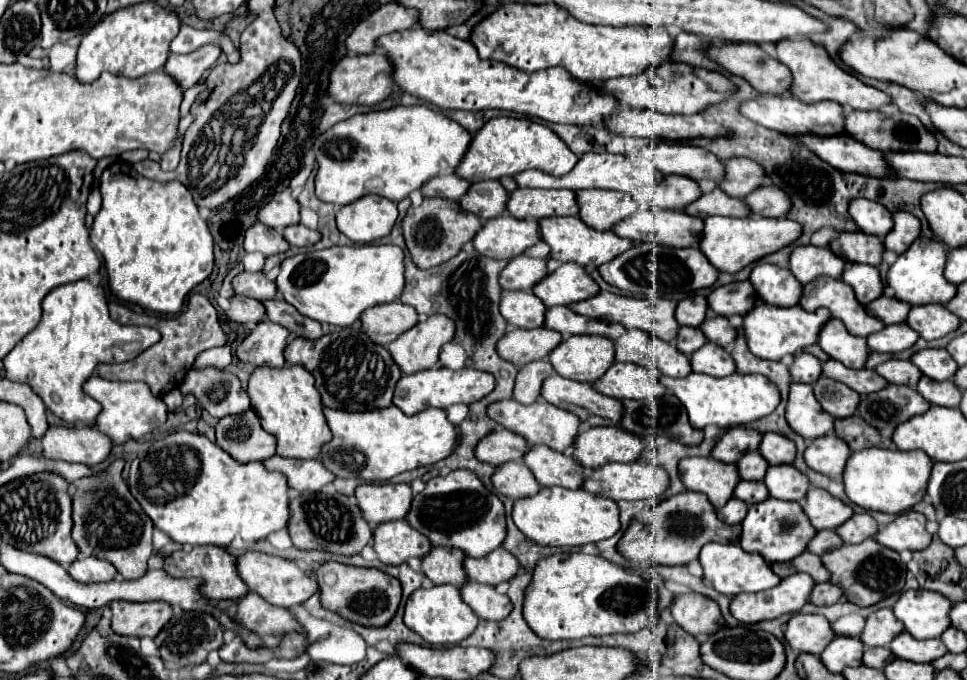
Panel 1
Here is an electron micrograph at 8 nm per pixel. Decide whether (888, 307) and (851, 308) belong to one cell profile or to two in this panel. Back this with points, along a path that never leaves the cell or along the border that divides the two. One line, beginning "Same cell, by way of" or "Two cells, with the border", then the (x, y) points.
Two cells, with the border (866, 307), (866, 310), (872, 316), (879, 318), (882, 322), (884, 322), (884, 324), (887, 325)

